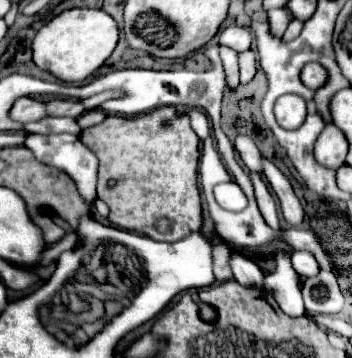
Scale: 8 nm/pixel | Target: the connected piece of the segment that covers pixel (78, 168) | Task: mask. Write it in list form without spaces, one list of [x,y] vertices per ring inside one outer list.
[[[29,134],[25,140],[25,146],[35,154],[35,158],[47,166],[53,166],[57,170],[67,172],[67,176],[71,176],[79,188],[79,194],[83,196],[83,200],[91,206],[97,200],[97,168],[99,168],[99,160],[97,156],[79,142],[77,136],[73,134]]]

